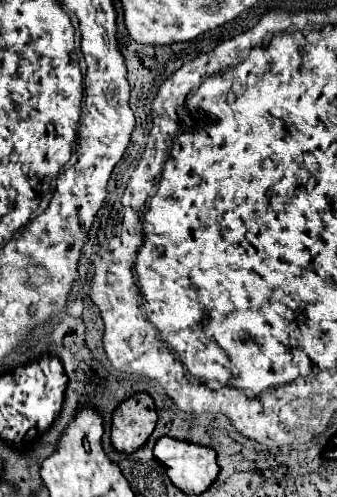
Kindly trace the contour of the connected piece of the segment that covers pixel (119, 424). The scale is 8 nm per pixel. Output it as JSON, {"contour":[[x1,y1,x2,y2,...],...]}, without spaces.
{"contour":[[138,393,118,405,112,419,112,445,130,453,146,443,158,421,154,399,148,393]]}

